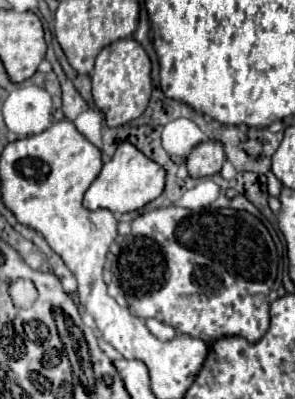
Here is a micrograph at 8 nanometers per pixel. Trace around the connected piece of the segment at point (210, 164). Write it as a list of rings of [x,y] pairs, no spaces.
[[[205,141],[199,143],[199,147],[195,147],[195,151],[191,151],[191,155],[187,157],[187,171],[197,179],[211,177],[221,171],[223,161],[225,153],[221,141]]]

